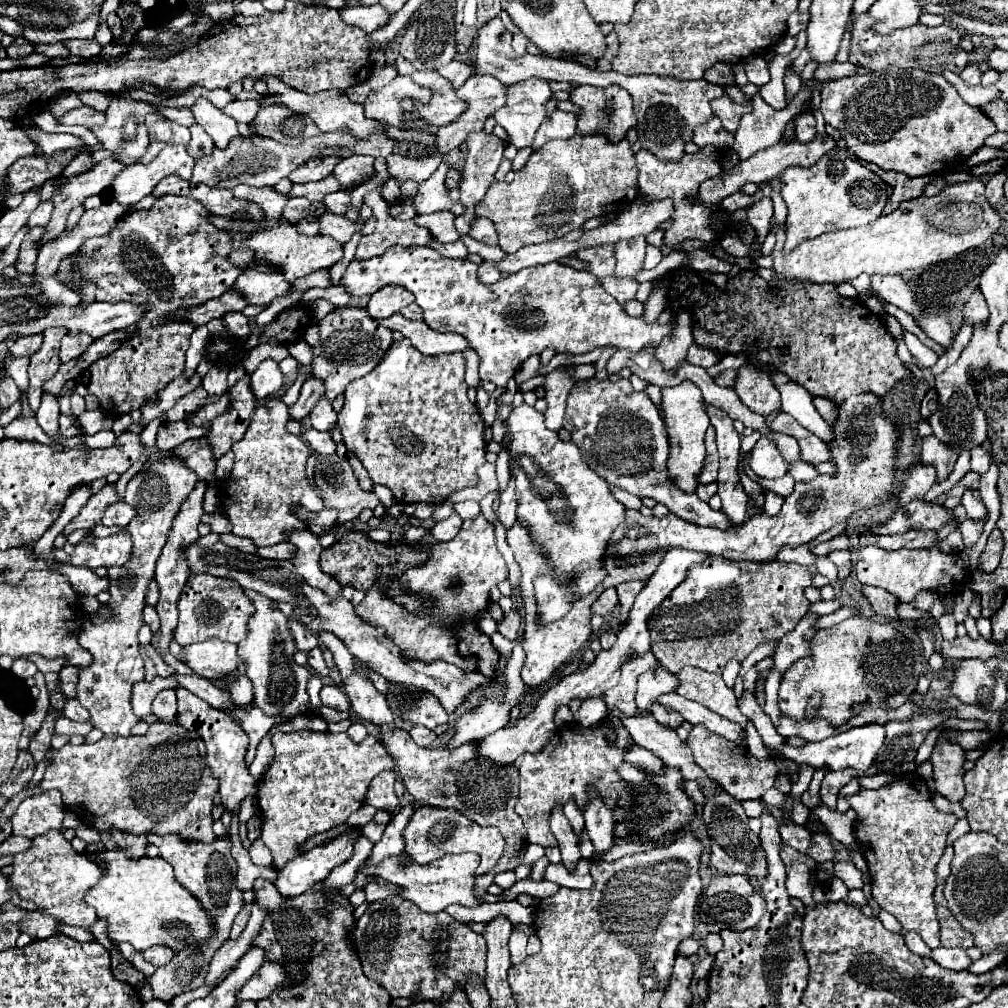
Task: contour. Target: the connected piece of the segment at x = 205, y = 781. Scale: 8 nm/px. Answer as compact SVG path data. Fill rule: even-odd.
M150 724L144 736L116 736L108 734L96 744L72 746L66 744L60 750L48 750L46 760L50 762L40 782L42 790L56 788L62 794L64 806L74 812L80 820L92 824L100 832L112 828L128 834L178 834L188 842L214 842L212 832L212 798L218 792L218 780L212 778L206 766L206 746L202 740L166 744L166 724Z

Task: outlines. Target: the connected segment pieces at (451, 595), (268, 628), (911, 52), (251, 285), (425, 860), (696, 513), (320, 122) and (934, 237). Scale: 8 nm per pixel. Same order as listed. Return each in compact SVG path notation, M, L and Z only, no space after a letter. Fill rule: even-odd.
M480 514L474 520L464 520L462 530L454 540L436 544L422 542L416 548L428 550L430 558L418 568L408 568L398 578L398 584L422 596L432 596L432 602L426 606L426 610L406 612L400 604L386 596L382 584L374 584L366 592L362 604L356 606L356 614L372 626L386 628L388 636L402 646L408 658L418 658L422 662L444 660L460 666L466 672L476 672L476 656L462 658L458 654L458 640L452 634L452 626L464 616L482 614L488 608L490 588L508 578L506 562L496 548L494 526L484 518L484 514Z
M246 590L250 602L254 602L254 614L248 622L248 638L238 642L238 654L246 662L246 674L254 684L254 704L266 714L296 716L300 706L308 704L306 684L310 680L310 670L294 662L294 636L290 634L290 620L278 608L272 608L272 600L260 592Z
M862 14L854 22L850 29L852 37L850 50L848 50L848 62L856 66L864 66L868 70L884 70L884 68L896 66L896 68L920 68L924 72L936 72L936 74L942 74L942 70L950 70L958 74L970 62L970 54L960 46L964 30L956 26L942 24L942 26L930 28L918 22L882 36L882 34L875 34L872 30L875 23L876 20L868 17L868 14ZM912 34L916 36L916 40L908 40L908 38L914 38Z
M248 268L238 276L234 288L240 290L250 304L268 306L274 298L284 296L290 284L278 272L256 272Z
M428 806L414 810L408 826L404 828L404 844L404 852L418 864L430 864L432 860L442 858L448 852L476 852L482 858L476 874L486 874L488 870L492 870L504 850L504 838L498 828L482 828L456 810Z
M596 378L576 382L566 400L564 428L582 450L586 464L606 482L616 484L630 494L654 498L686 522L712 526L718 530L736 528L720 510L712 510L696 494L686 494L668 480L666 454L670 452L670 444L664 422L660 420L660 414L648 394L636 392L628 378L620 378L618 382Z
M268 76L266 78L266 92L262 94L264 98L274 98L274 104L280 106L290 106L290 110L294 110L296 114L306 114L314 120L314 124L322 130L322 132L332 132L332 130L340 130L340 128L350 128L350 132L358 138L366 138L370 136L376 128L380 128L382 124L364 118L364 106L350 102L348 96L344 92L338 90L328 90L328 92L318 92L318 94L306 94L300 90L294 90L290 86L286 86L282 80Z
M978 178L968 180L968 182L960 182L960 184L948 184L944 186L936 196L920 196L908 202L902 202L900 208L896 208L894 212L880 216L876 222L872 222L870 226L862 226L862 228L852 228L852 230L838 230L838 232L830 232L830 234L822 234L818 238L806 240L802 242L802 246L796 246L788 256L782 252L784 250L784 228L780 224L776 224L776 220L770 220L770 232L776 234L776 246L772 252L774 258L774 282L776 280L790 280L790 278L798 278L798 280L808 280L808 282L816 282L816 284L838 284L842 280L850 280L860 276L862 272L866 274L900 274L905 270L926 269L928 266L948 260L960 252L966 252L970 248L978 248L982 246L1000 226L1000 216L998 212L986 202L984 198L984 188L986 184Z

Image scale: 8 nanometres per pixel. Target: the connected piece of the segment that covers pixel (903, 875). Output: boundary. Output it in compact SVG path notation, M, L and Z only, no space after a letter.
M898 778L892 784L880 788L880 790L862 790L848 798L850 806L856 810L856 842L860 850L864 852L864 858L868 862L870 872L870 884L872 884L872 898L880 904L880 908L888 910L904 930L914 930L922 936L928 948L940 946L940 922L936 916L936 904L934 904L934 890L938 886L936 882L936 864L946 848L946 836L956 824L954 814L942 814L934 808L928 786L922 778Z

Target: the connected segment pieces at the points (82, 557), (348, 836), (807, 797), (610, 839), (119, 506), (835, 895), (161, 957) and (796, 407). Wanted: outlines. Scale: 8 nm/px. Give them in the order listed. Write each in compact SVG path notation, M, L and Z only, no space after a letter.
M120 532L106 538L96 538L90 534L88 538L80 540L74 546L74 552L68 560L68 564L78 568L110 568L110 566L124 566L130 560L130 554L134 550L134 542L130 534Z
M352 826L340 836L336 836L326 846L316 846L306 854L292 858L282 870L278 870L276 888L282 896L292 898L308 890L312 884L324 880L332 868L346 862L354 852L356 838L362 836L360 826Z
M816 770L816 772L814 772L814 778L812 778L812 782L810 782L810 786L808 786L808 790L800 796L800 802L802 802L806 808L810 808L810 810L820 804L820 782L822 782L824 774L826 774L824 770Z
M590 798L590 802L584 808L584 820L586 820L586 832L596 848L596 852L606 852L614 846L614 814L612 810L602 802L602 798Z
M120 500L120 502L116 502L116 504L112 504L112 506L106 508L102 524L104 526L122 526L122 528L126 528L136 514L138 512L132 506L128 506L126 502Z
M830 878L828 884L826 884L826 896L832 900L832 902L846 902L848 900L848 888L846 884L840 880L840 878Z
M152 946L152 948L148 948L146 952L144 952L144 956L146 956L146 960L150 962L150 964L154 964L154 966L166 966L172 958L174 958L174 950L170 950L170 948L166 948L166 946Z
M772 374L772 382L782 396L784 412L794 416L804 428L808 428L820 440L824 440L824 442L834 440L834 432L830 428L830 424L824 422L824 418L816 412L816 408L812 404L812 396L806 394L806 390L802 390L802 386L798 386L796 382L790 382L790 378L786 378L786 374Z

